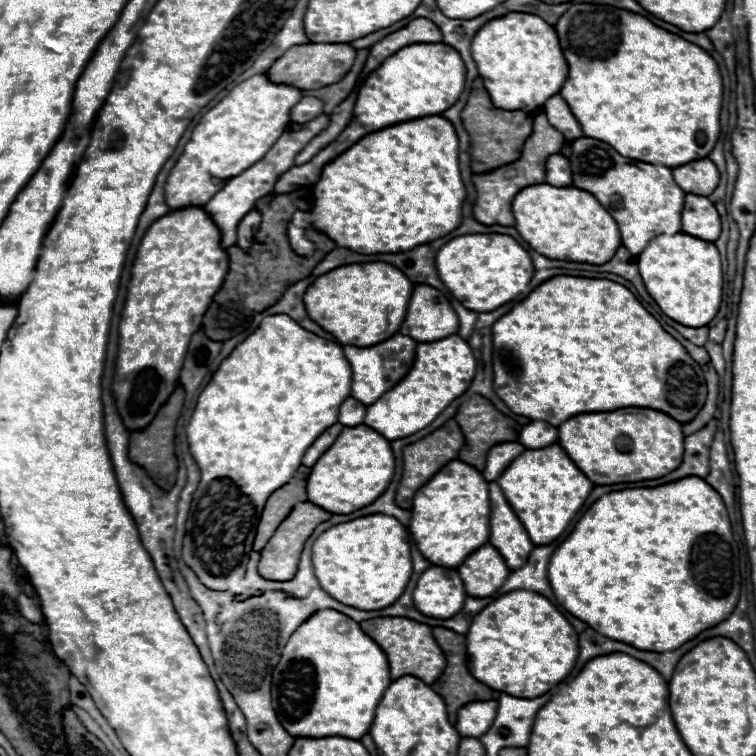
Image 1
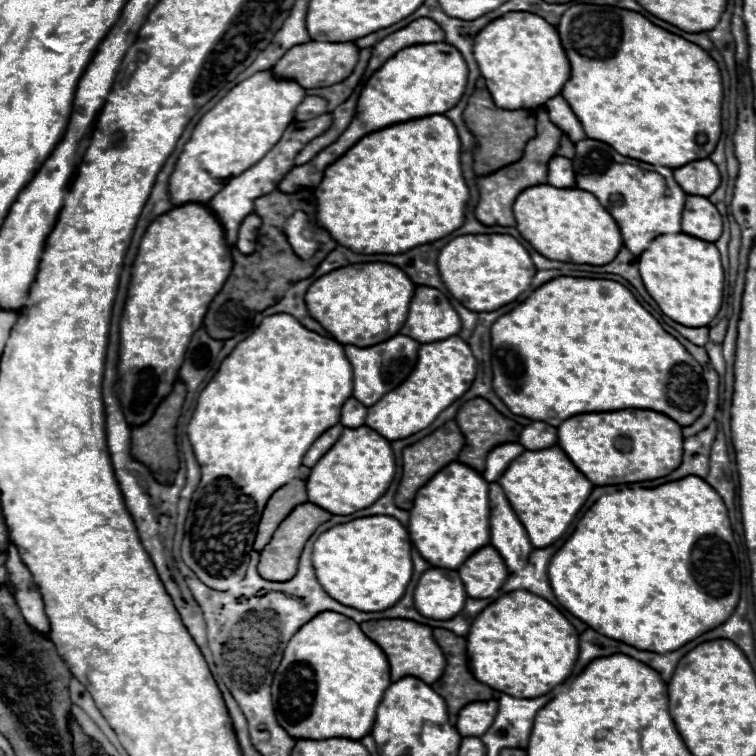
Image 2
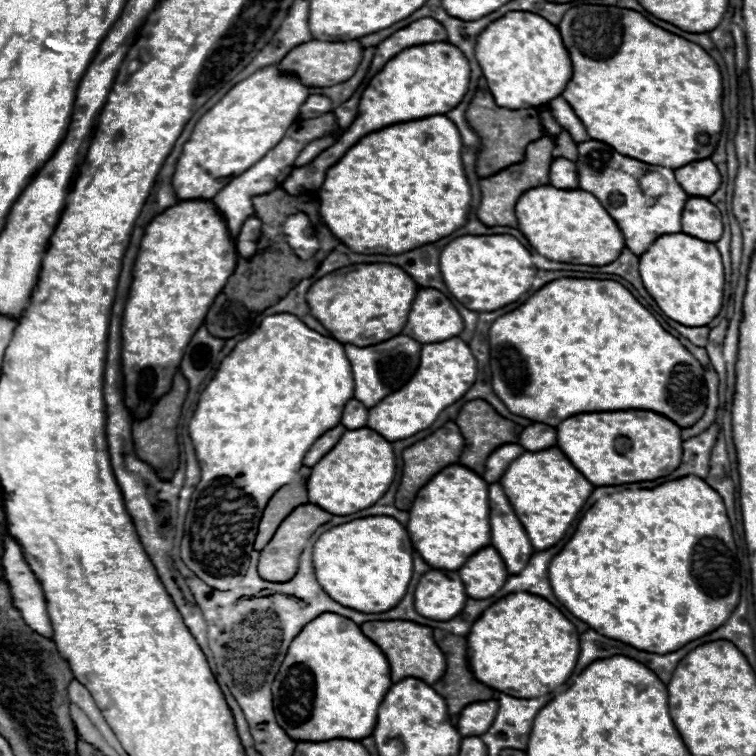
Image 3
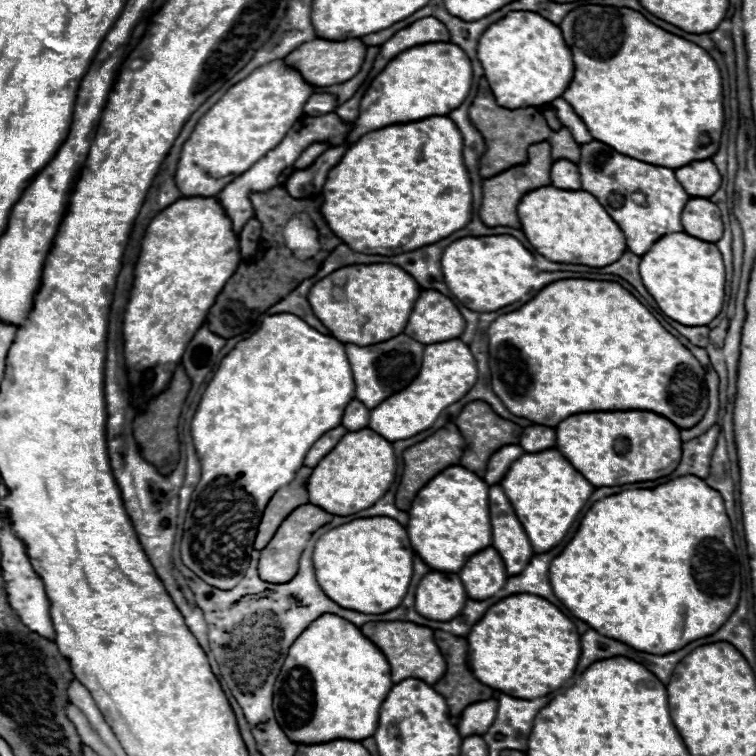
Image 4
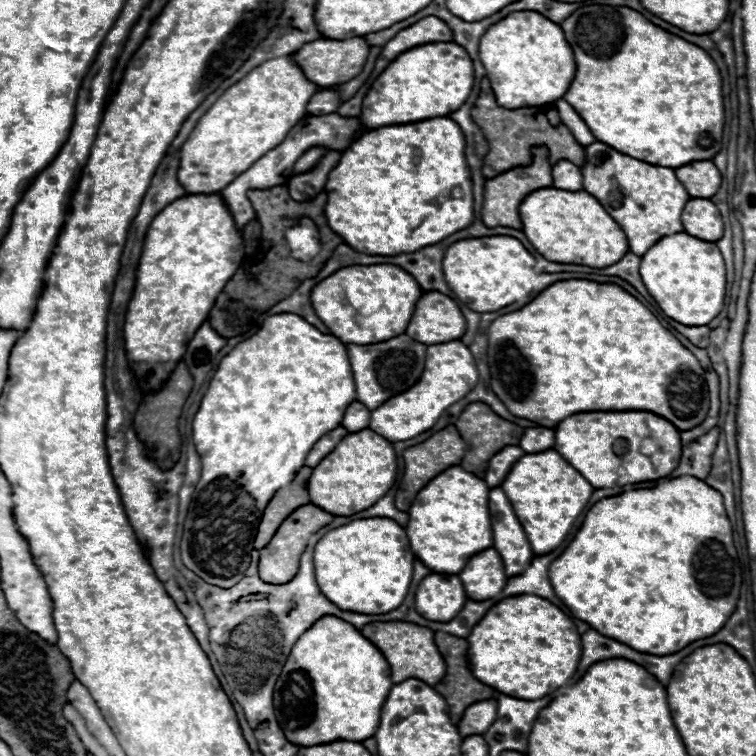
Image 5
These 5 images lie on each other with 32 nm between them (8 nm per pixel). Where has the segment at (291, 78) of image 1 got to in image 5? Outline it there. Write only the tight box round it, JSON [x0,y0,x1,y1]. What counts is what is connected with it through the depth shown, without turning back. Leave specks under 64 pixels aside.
[292,38,370,88]

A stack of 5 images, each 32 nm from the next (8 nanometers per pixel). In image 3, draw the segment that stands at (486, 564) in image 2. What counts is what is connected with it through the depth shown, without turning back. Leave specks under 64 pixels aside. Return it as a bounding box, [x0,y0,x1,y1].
[458,546,508,600]

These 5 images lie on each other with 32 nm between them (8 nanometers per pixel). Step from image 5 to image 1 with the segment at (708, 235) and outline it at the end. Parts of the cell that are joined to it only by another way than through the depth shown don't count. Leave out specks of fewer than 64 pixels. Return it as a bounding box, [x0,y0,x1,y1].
[682,194,722,242]

